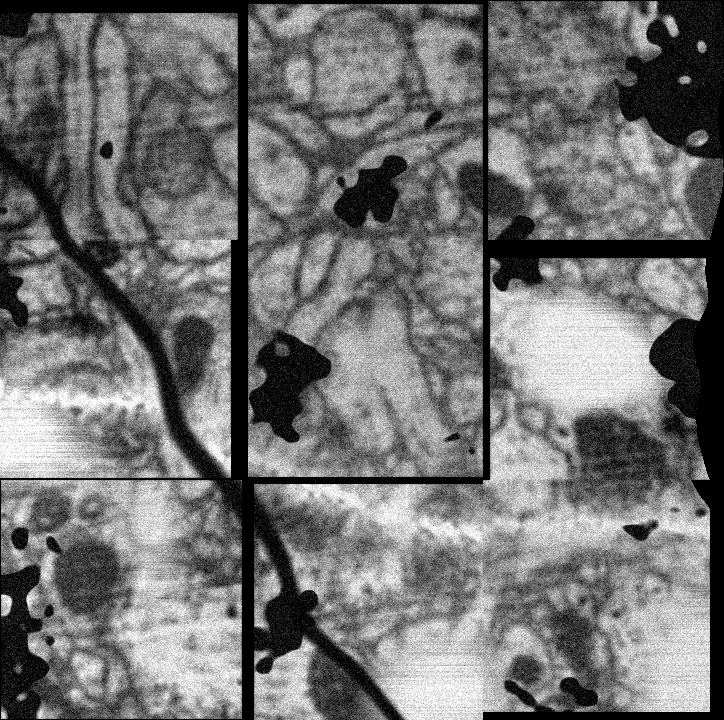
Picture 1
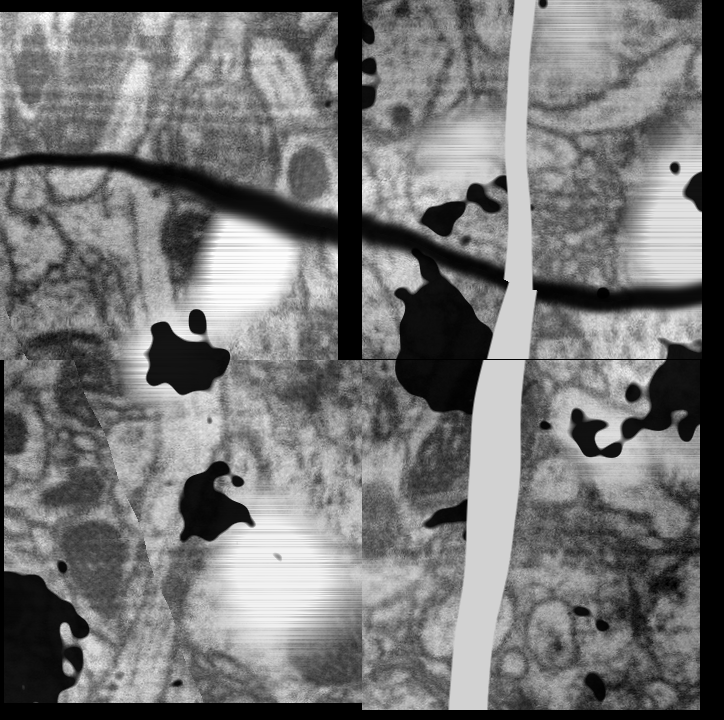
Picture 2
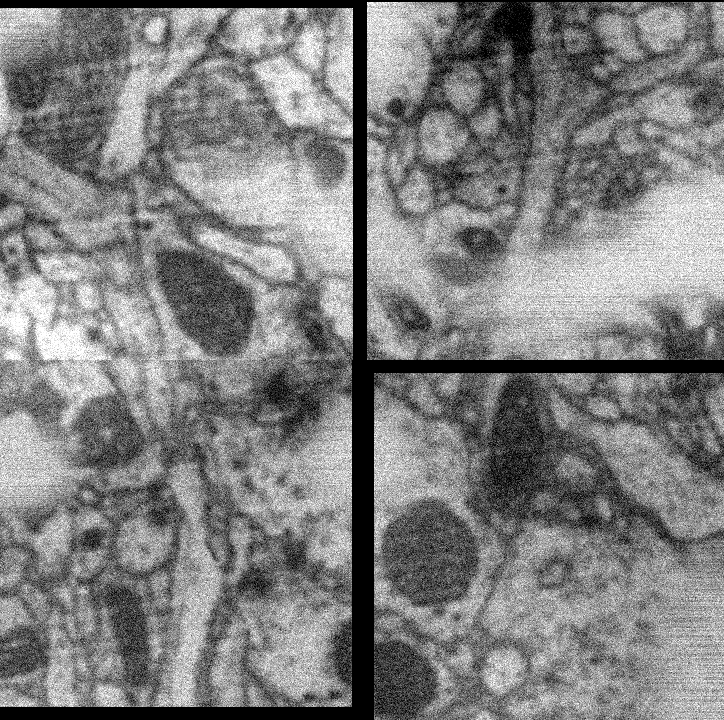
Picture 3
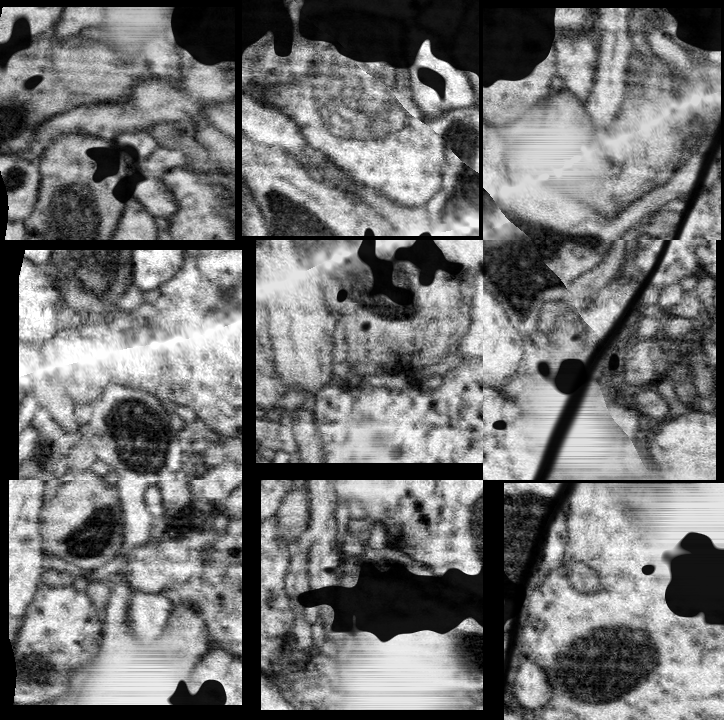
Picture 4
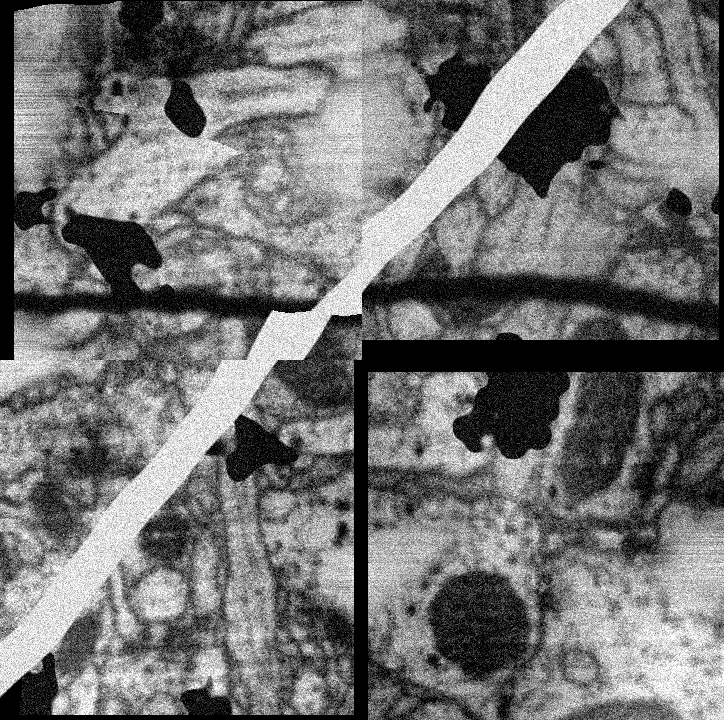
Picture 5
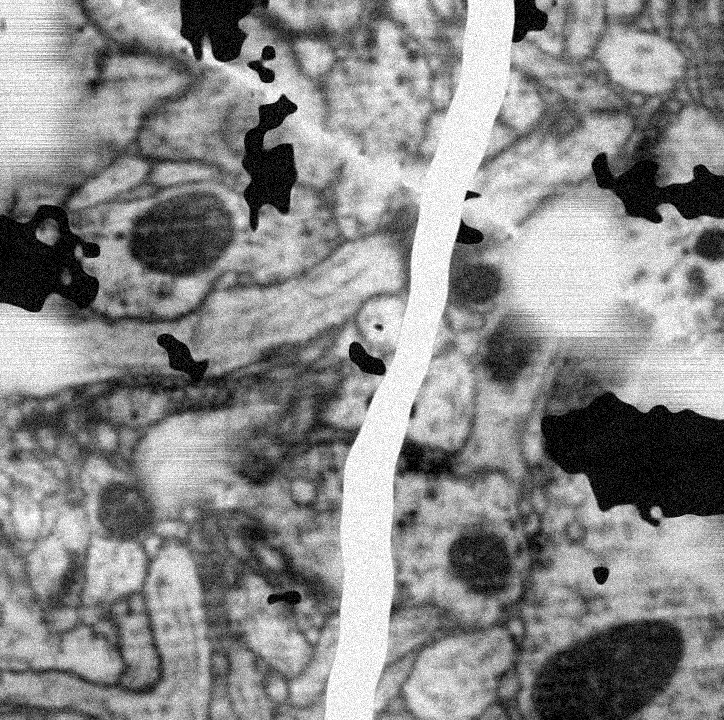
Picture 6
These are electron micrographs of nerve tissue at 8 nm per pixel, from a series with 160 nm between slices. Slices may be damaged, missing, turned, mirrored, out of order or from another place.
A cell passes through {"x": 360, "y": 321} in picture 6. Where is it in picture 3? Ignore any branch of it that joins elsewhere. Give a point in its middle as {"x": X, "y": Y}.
{"x": 275, "y": 263}

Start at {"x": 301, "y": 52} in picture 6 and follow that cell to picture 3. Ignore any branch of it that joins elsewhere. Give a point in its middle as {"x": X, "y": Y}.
{"x": 310, "y": 46}

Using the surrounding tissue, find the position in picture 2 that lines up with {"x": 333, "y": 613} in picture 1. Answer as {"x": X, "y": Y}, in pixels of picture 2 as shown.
{"x": 351, "y": 549}

